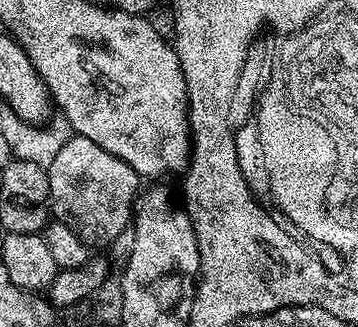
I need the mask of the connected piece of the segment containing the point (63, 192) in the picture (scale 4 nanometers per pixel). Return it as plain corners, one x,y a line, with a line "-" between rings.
73,135
46,170
54,220
65,223
88,247
107,245
122,231
133,180
126,163
97,147
93,139

